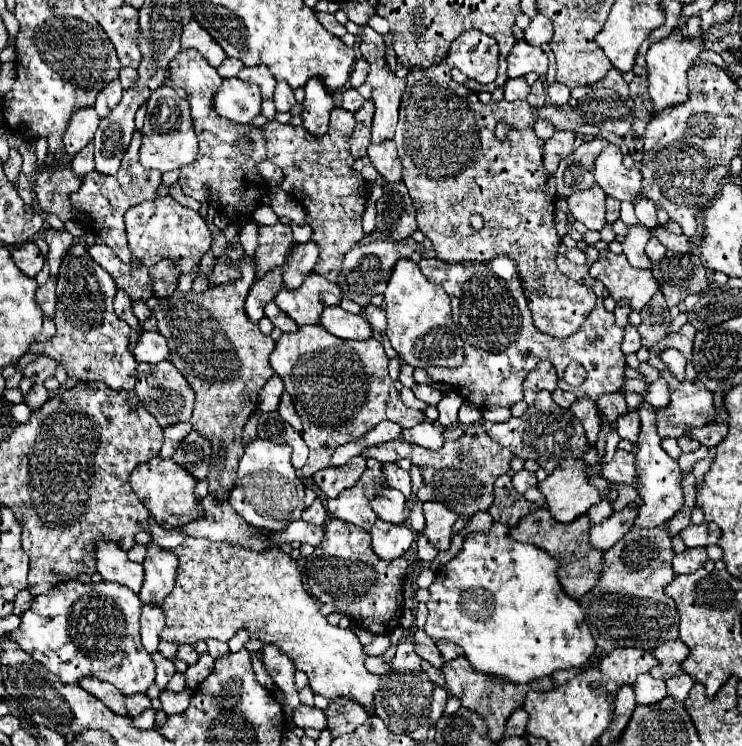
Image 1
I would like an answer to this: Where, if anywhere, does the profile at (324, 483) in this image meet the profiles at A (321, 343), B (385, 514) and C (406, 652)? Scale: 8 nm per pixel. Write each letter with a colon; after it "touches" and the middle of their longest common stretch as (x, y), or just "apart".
A: touches (319, 470)
B: apart
C: apart

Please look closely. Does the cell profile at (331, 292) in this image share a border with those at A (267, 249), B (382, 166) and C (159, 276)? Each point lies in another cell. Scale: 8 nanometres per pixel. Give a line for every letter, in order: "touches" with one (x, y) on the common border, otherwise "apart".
A: apart
B: apart
C: apart

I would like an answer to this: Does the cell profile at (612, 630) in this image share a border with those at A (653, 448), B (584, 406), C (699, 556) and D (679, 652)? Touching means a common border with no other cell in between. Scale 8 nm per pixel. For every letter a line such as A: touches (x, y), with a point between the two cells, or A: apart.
A: touches (651, 526)
B: apart
C: touches (672, 566)
D: touches (664, 642)

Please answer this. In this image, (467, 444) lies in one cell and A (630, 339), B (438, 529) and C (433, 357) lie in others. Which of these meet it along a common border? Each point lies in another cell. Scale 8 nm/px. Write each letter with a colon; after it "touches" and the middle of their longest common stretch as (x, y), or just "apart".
A: apart
B: touches (443, 504)
C: apart

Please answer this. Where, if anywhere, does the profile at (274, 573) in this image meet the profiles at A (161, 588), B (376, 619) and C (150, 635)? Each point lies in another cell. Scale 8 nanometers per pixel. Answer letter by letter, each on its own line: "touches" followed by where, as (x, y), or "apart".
A: touches (174, 576)
B: touches (312, 596)
C: touches (164, 622)

